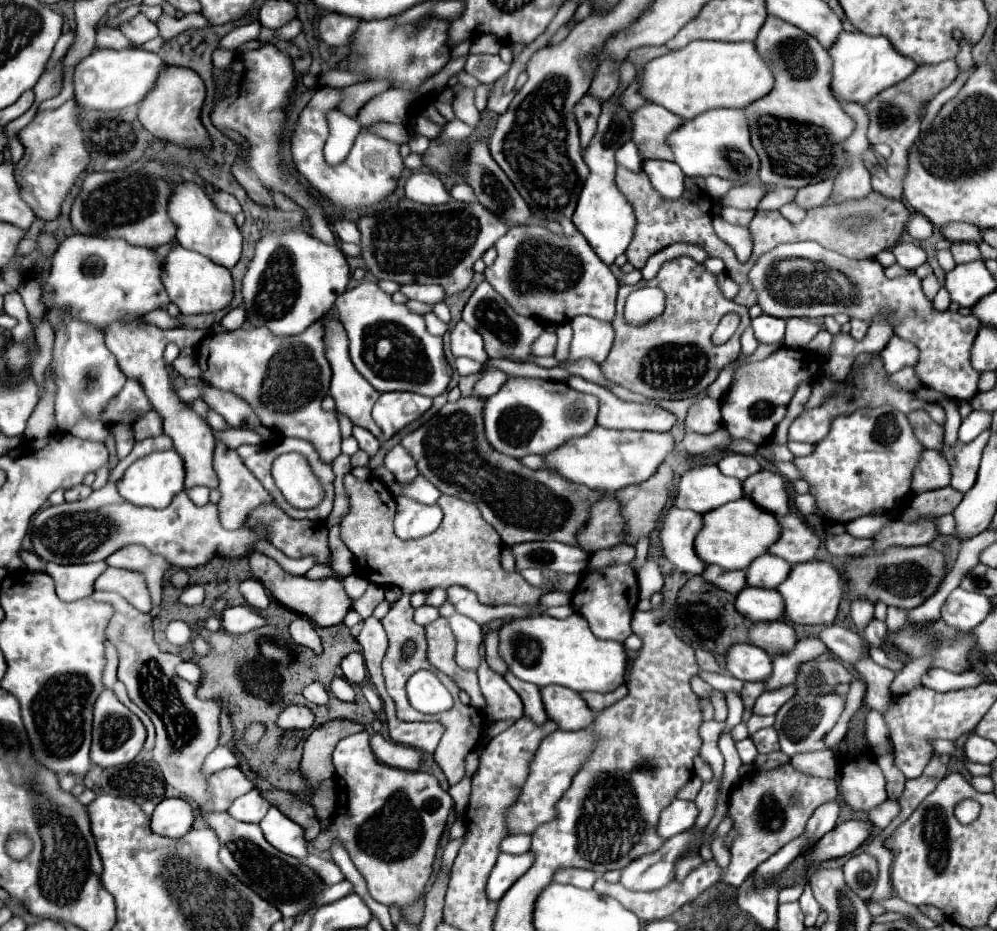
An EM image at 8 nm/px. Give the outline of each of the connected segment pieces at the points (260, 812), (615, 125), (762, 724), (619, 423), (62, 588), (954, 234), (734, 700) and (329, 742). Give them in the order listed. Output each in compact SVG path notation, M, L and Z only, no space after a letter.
M250 790L248 794L240 796L228 808L228 814L240 822L260 822L262 816L268 812L270 804L260 796L258 790Z
M626 86L618 88L616 94L602 104L602 114L598 120L598 132L592 138L590 146L582 152L584 162L590 168L588 180L584 182L584 188L580 192L578 198L578 206L576 212L572 216L574 226L584 234L584 238L588 240L588 244L592 246L592 250L596 252L596 256L604 262L604 264L612 264L616 260L616 256L624 254L624 250L628 248L632 234L634 234L634 214L632 214L632 206L628 204L628 200L618 192L616 184L614 184L614 172L616 172L616 160L614 160L614 152L626 144L630 140L632 134L632 120L630 120L630 112L622 110L616 104L618 94L624 90Z
M752 716L750 720L748 720L748 732L752 734L754 730L760 730L760 728L768 728L768 726L772 726L774 724L774 716Z
M570 376L568 384L574 390L590 392L600 400L598 424L602 428L614 430L648 430L648 432L668 432L676 424L676 416L660 406L624 402L614 396L608 388L602 388L594 382L588 382L580 376Z
M92 562L92 564L74 564L74 566L58 566L48 564L46 574L54 578L56 594L64 602L74 602L86 598L94 590L96 578L106 570L106 562Z
M948 224L944 228L944 238L948 238L950 242L980 242L980 230L972 228L970 224Z
M728 692L726 694L726 702L728 702L728 720L726 720L726 728L724 730L732 730L736 724L742 722L744 704L742 704L742 698L736 692Z
M334 720L318 726L304 742L304 756L302 756L302 770L304 775L314 783L334 776L332 766L332 752L336 744L356 732L362 732L364 726L350 722L350 720Z

